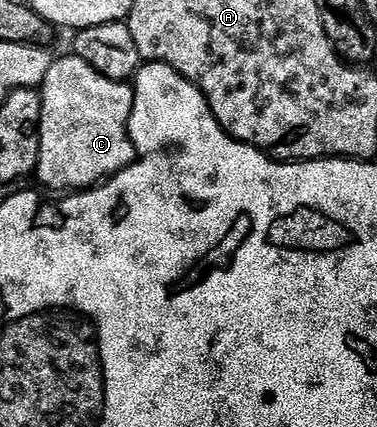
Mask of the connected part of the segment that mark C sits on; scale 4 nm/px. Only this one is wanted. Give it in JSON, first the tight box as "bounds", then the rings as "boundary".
{"bounds":[36,56,136,192],"boundary":[[[73,56],[55,57],[40,87],[39,158],[36,177],[58,192],[93,188],[114,177],[136,160],[130,139],[134,88],[130,82],[108,80],[92,64]]]}

